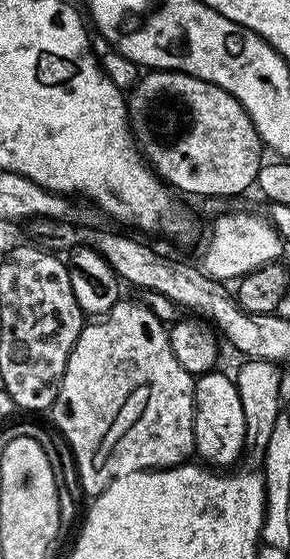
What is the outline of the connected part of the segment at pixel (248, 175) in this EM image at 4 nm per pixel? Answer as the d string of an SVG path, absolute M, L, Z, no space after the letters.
M152 69L139 76L136 86L131 94L127 96L126 102L128 104L128 121L132 124L139 152L148 160L148 166L168 184L169 188L175 189L177 192L179 192L178 190L185 191L186 194L192 195L191 197L229 197L228 195L240 195L247 187L251 188L255 184L262 162L260 135L254 129L254 121L250 121L244 106L230 93L226 93L226 89L181 71L158 71Z

